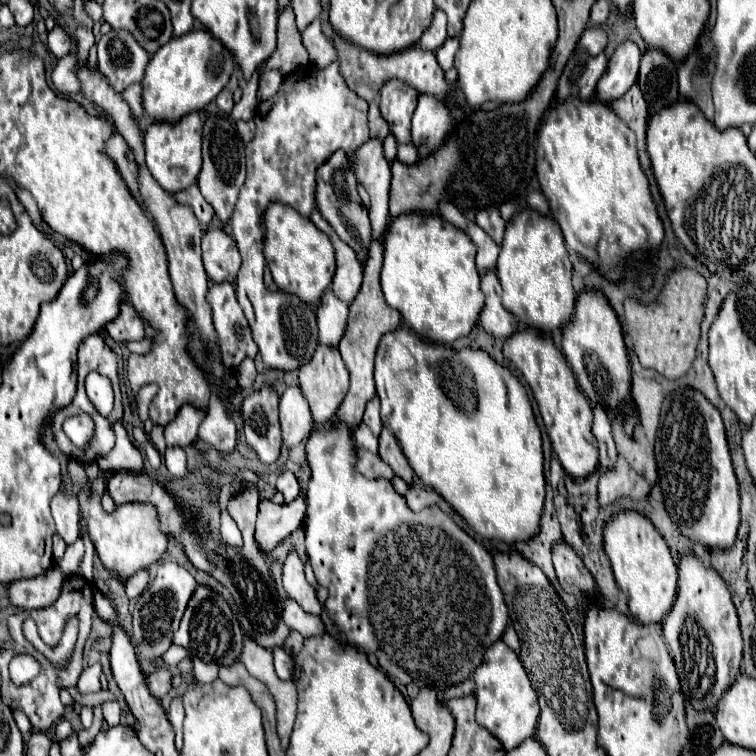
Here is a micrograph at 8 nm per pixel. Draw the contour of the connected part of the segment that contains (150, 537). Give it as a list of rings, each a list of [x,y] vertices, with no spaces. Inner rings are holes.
[[[128,502],[114,508],[114,512],[80,512],[80,518],[86,522],[88,536],[94,544],[94,550],[98,558],[102,560],[106,570],[112,570],[120,576],[120,582],[124,584],[130,576],[134,576],[138,570],[154,564],[160,560],[160,556],[166,552],[168,536],[158,530],[156,520],[156,508],[152,504],[142,502]]]

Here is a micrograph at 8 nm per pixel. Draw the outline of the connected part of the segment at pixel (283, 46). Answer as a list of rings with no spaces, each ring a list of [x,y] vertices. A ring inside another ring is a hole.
[[[288,6],[278,16],[278,48],[274,50],[274,54],[266,60],[266,64],[262,68],[264,70],[276,68],[284,74],[290,74],[296,68],[302,68],[304,64],[308,64],[308,52],[302,44],[298,28],[296,28],[292,6]]]

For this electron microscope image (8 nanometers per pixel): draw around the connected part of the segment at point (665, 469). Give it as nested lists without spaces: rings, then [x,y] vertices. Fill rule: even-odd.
[[[694,388],[670,392],[662,404],[654,454],[666,512],[680,532],[706,548],[730,548],[740,524],[740,496],[720,412]]]

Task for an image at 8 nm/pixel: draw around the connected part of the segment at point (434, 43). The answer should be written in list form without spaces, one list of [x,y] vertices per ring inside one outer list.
[[[436,10],[434,12],[434,20],[432,20],[432,26],[422,34],[420,38],[420,46],[424,50],[430,50],[430,52],[436,52],[440,48],[440,44],[446,40],[446,14],[442,10]]]

